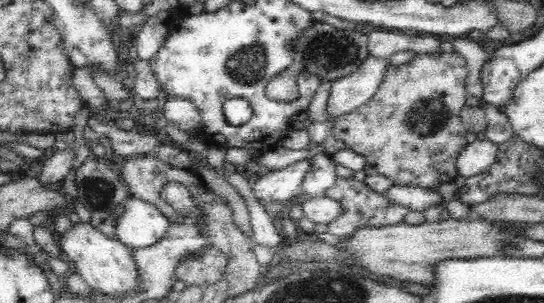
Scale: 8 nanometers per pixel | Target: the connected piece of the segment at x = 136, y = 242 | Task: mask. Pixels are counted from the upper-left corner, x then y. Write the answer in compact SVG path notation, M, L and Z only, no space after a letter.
M129 197L125 203L125 213L117 219L117 238L127 248L139 250L163 240L169 229L168 218L151 202L135 201Z

